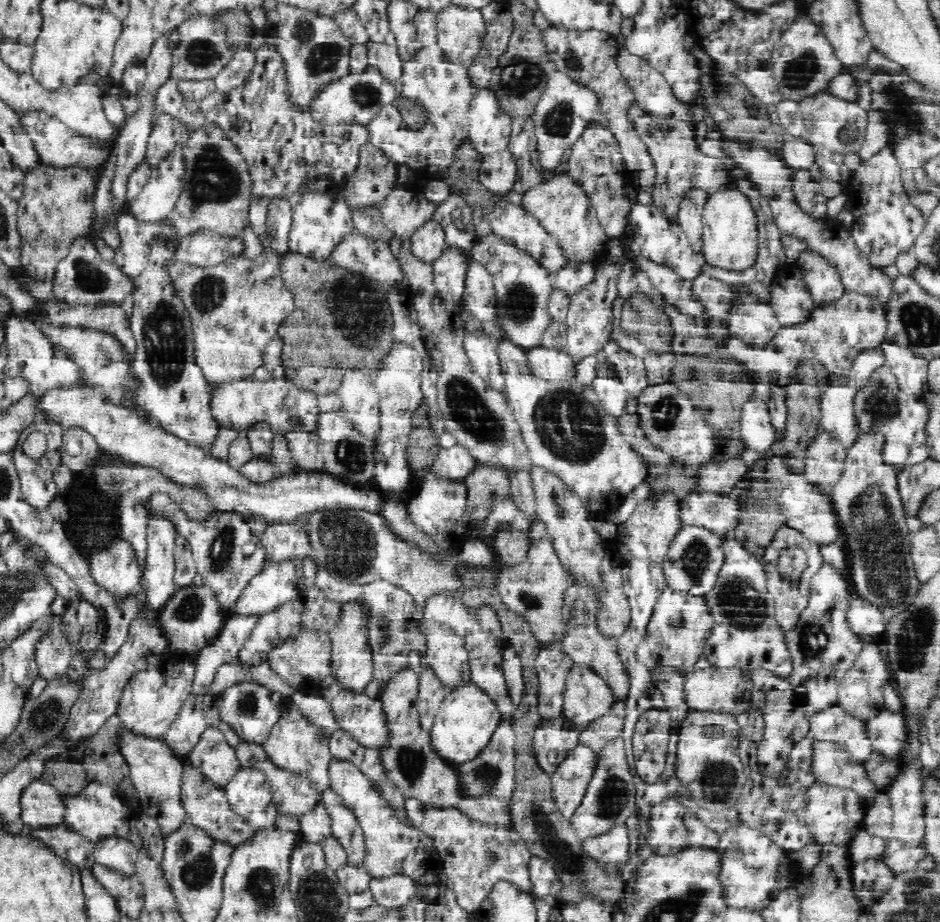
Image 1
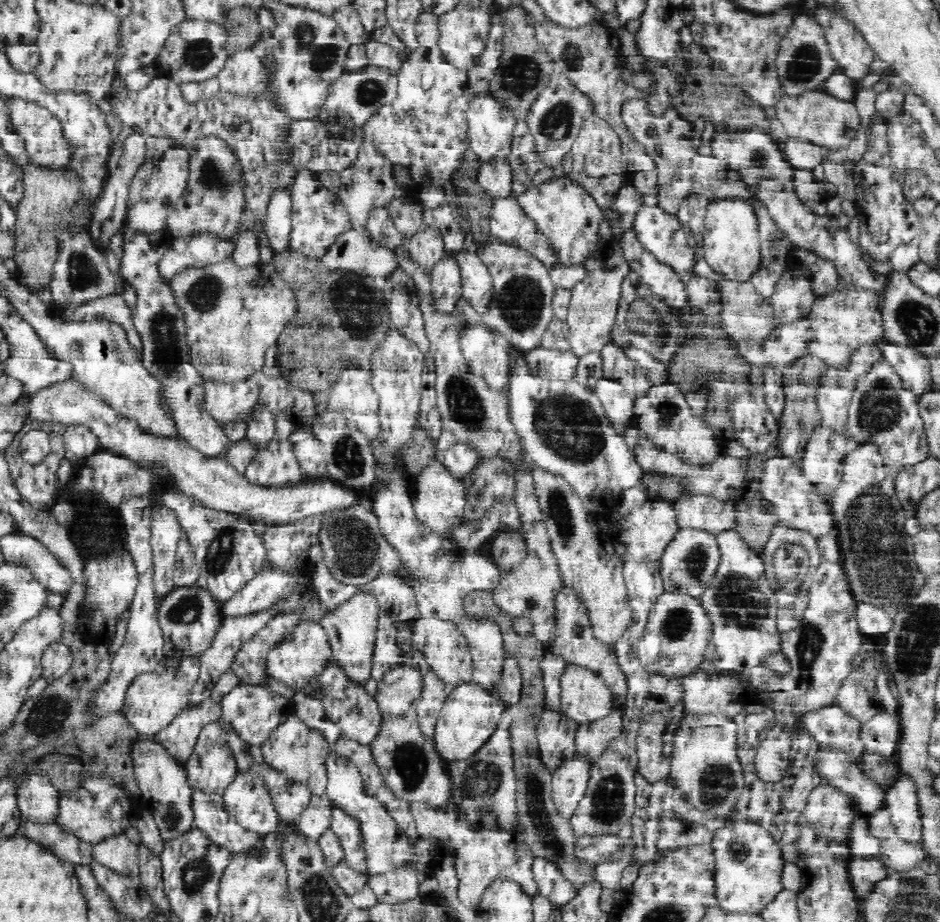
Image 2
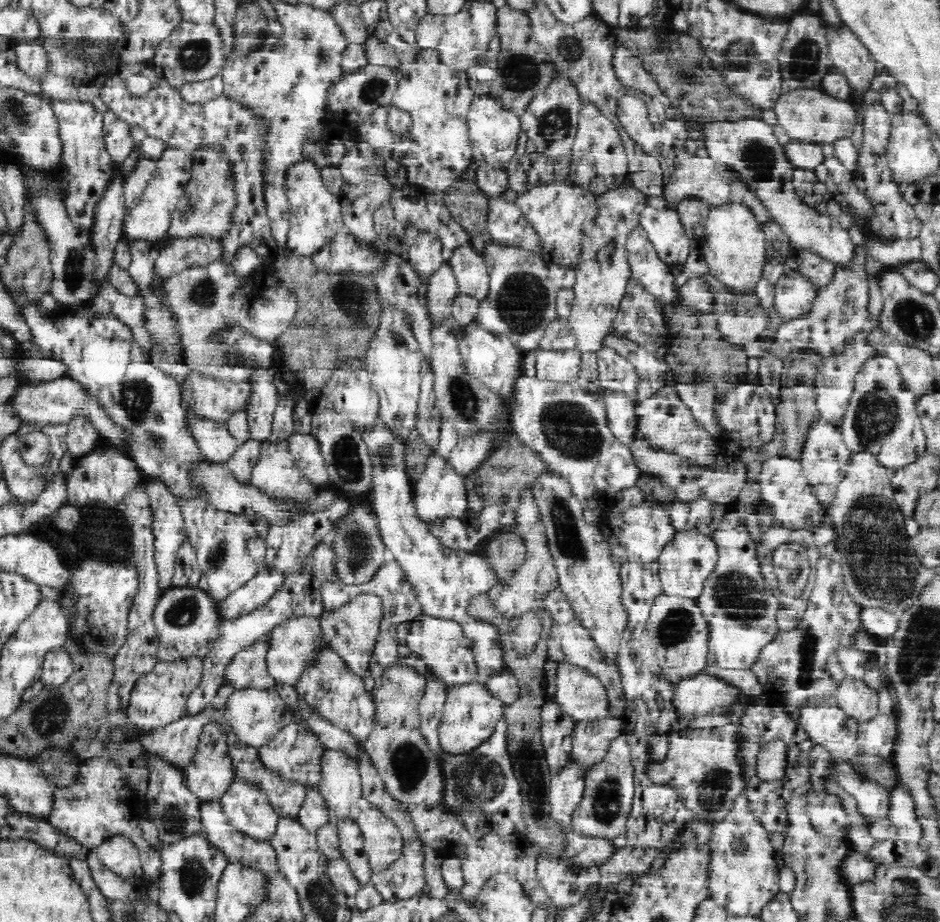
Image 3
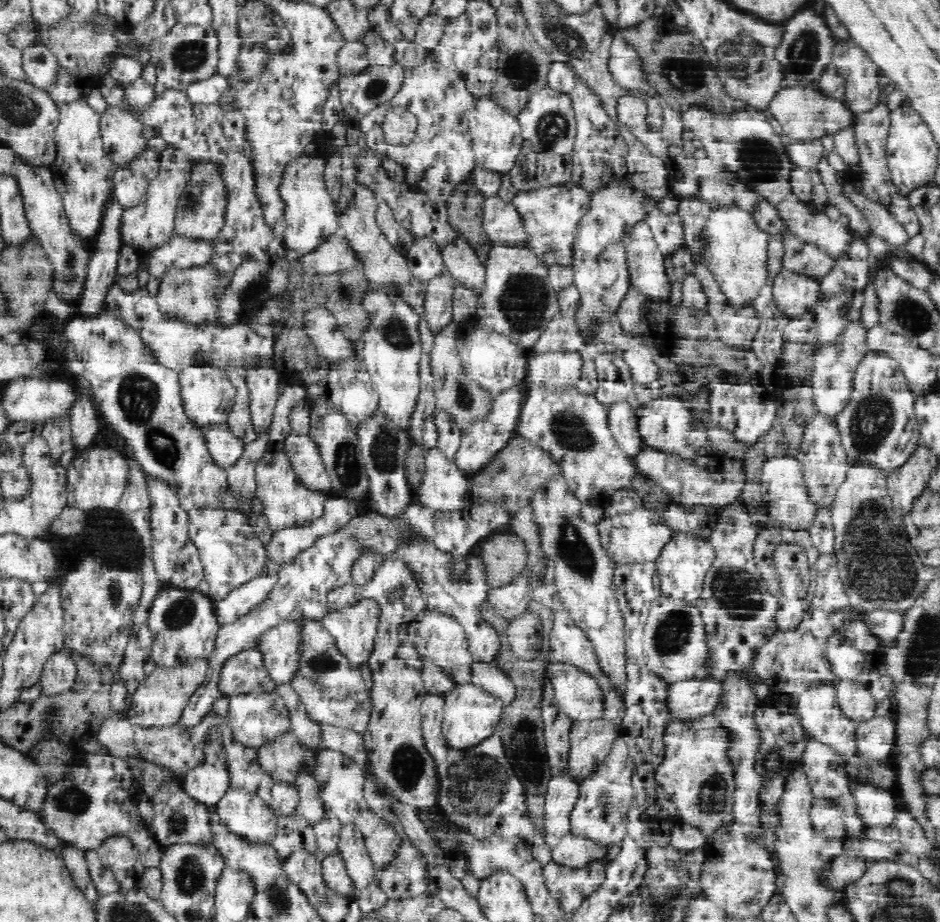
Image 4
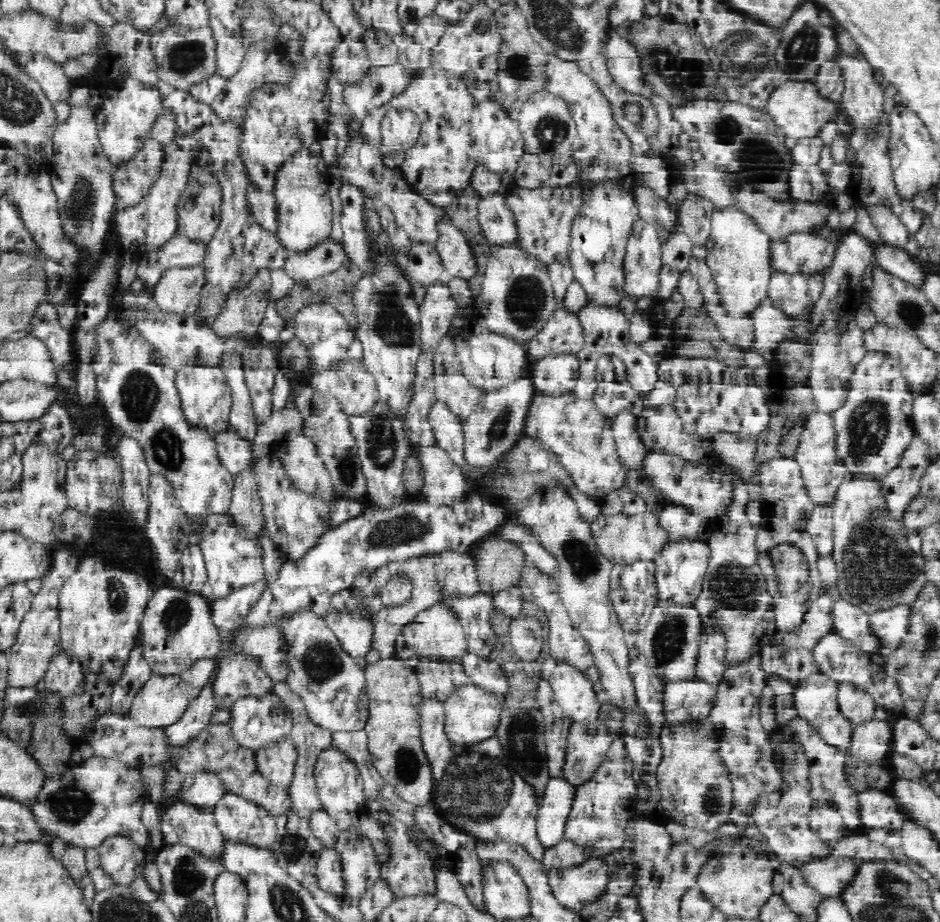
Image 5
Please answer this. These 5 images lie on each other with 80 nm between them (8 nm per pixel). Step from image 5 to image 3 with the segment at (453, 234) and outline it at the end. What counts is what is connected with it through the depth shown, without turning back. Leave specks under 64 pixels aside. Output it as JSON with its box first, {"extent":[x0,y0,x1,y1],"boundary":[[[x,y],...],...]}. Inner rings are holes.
{"extent":[446,245,489,301],"boundary":[[[471,245],[458,246],[446,257],[446,264],[457,278],[459,290],[481,301],[489,289],[488,267]]]}

